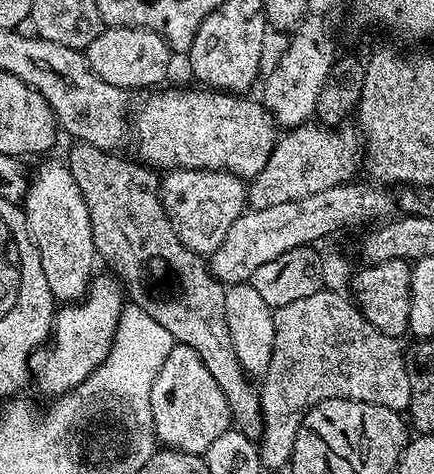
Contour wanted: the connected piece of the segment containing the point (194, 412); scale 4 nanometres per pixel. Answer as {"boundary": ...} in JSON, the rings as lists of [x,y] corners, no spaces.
{"boundary":[[[175,343],[151,388],[151,414],[157,441],[169,449],[203,455],[223,432],[231,429],[232,413],[214,376],[188,345]]]}

